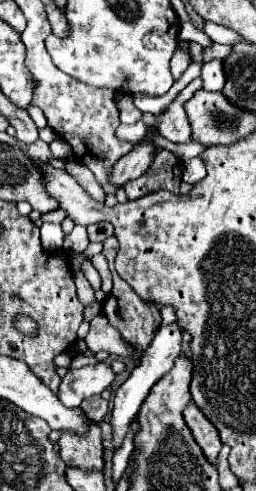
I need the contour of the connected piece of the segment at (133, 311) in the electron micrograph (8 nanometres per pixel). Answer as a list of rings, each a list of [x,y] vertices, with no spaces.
[[[111,236],[111,238],[107,238],[103,244],[105,244],[105,246],[103,246],[103,254],[105,254],[105,258],[107,258],[107,262],[109,262],[109,268],[111,268],[111,274],[113,274],[113,290],[111,290],[109,298],[105,300],[105,304],[103,304],[103,314],[109,318],[111,326],[119,330],[123,342],[133,348],[133,356],[127,356],[127,360],[129,360],[133,366],[139,366],[139,360],[141,360],[143,352],[147,350],[147,346],[151,344],[151,338],[155,336],[157,328],[161,326],[161,312],[159,312],[159,308],[157,308],[155,304],[141,300],[141,298],[133,292],[133,288],[115,272],[113,262],[115,262],[117,250],[119,250],[117,238]]]

